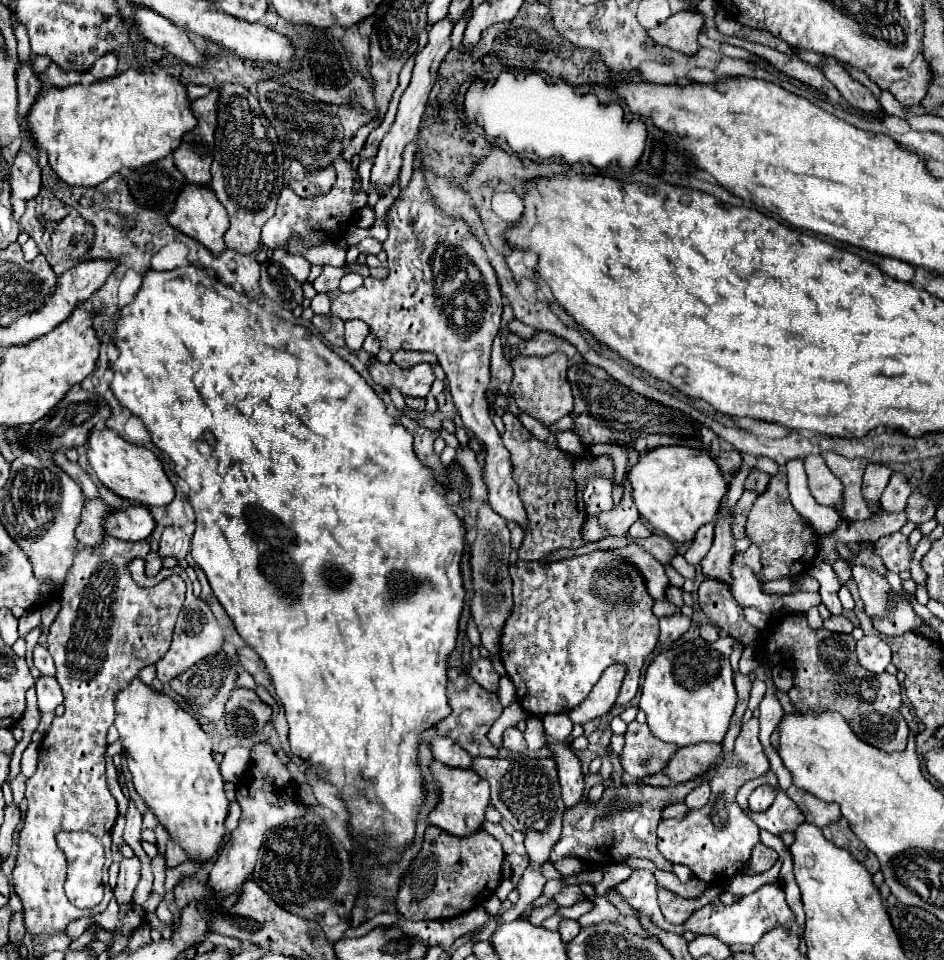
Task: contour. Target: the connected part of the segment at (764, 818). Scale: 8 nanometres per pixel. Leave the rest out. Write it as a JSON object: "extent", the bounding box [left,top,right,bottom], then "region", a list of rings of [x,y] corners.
{"extent":[748,788,804,834],"region":[[[780,788],[778,796],[774,800],[774,804],[770,806],[770,810],[766,812],[748,812],[748,816],[764,830],[768,830],[770,834],[784,834],[784,832],[796,832],[796,828],[800,824],[804,824],[804,814],[802,810],[796,806],[796,802],[792,802],[786,792]]]}

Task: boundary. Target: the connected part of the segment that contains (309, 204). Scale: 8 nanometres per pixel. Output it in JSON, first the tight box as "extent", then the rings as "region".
{"extent":[262,156,368,250],"region":[[[342,156],[336,158],[334,168],[336,168],[336,182],[332,184],[330,192],[326,192],[326,194],[320,194],[314,198],[302,198],[288,186],[280,192],[274,218],[270,218],[266,222],[266,226],[262,228],[262,246],[266,246],[268,250],[278,250],[278,248],[288,250],[288,242],[294,236],[302,238],[302,242],[306,246],[318,246],[324,242],[336,242],[342,236],[342,232],[348,230],[356,212],[366,206],[368,196],[362,188],[358,192],[354,190],[356,170],[352,168],[352,164],[348,160],[344,160]]]}

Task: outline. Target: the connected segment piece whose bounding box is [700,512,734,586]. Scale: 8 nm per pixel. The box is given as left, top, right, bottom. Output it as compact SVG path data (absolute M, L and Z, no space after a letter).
M722 512L716 518L716 530L714 530L714 542L710 552L704 556L704 560L700 562L702 566L702 574L708 578L714 578L718 582L724 582L728 586L732 586L732 556L734 556L734 548L732 548L732 516L724 516Z

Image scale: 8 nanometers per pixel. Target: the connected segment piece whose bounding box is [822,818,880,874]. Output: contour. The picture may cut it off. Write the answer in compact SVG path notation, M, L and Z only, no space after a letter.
M840 818L840 820L834 822L834 824L824 826L824 828L822 828L822 834L824 834L824 838L826 838L828 842L836 844L838 848L848 850L858 862L862 862L862 864L868 868L870 874L876 874L876 872L880 870L880 864L878 864L876 856L874 856L872 852L868 852L864 846L860 846L858 838L854 836L854 832L850 830L850 826L848 826L848 822L846 822L844 818Z

